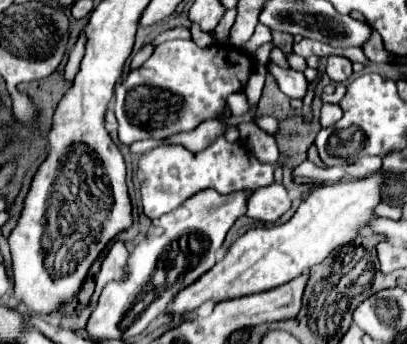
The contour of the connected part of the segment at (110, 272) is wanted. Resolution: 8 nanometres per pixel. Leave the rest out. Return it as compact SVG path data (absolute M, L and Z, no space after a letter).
M115 240L113 246L111 246L111 250L107 252L107 256L103 258L99 276L95 278L96 288L89 302L91 308L96 307L99 295L105 284L109 284L111 280L123 280L123 272L127 268L127 260L129 260L129 252L127 252L125 244L119 242L119 240Z

